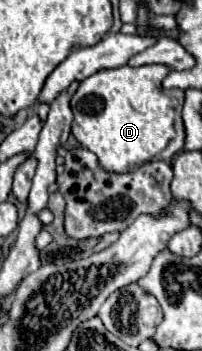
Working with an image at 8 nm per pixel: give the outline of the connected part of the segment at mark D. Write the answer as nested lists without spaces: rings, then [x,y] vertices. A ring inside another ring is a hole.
[[[142,65],[142,67],[116,67],[116,69],[104,69],[100,73],[94,73],[88,77],[88,81],[82,81],[76,89],[76,93],[70,99],[70,107],[74,113],[72,121],[72,135],[76,141],[92,151],[98,157],[98,163],[102,169],[110,173],[126,173],[134,167],[140,167],[146,161],[152,159],[170,159],[184,147],[184,123],[182,123],[182,103],[184,93],[180,89],[164,89],[160,81],[164,79],[164,73],[170,69],[164,69],[164,65]]]

